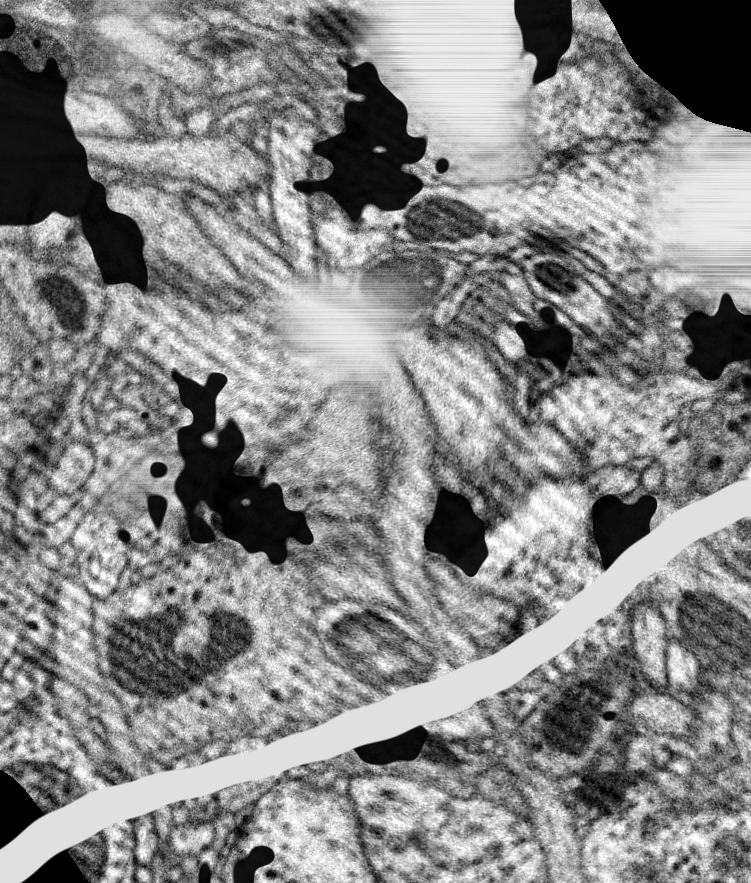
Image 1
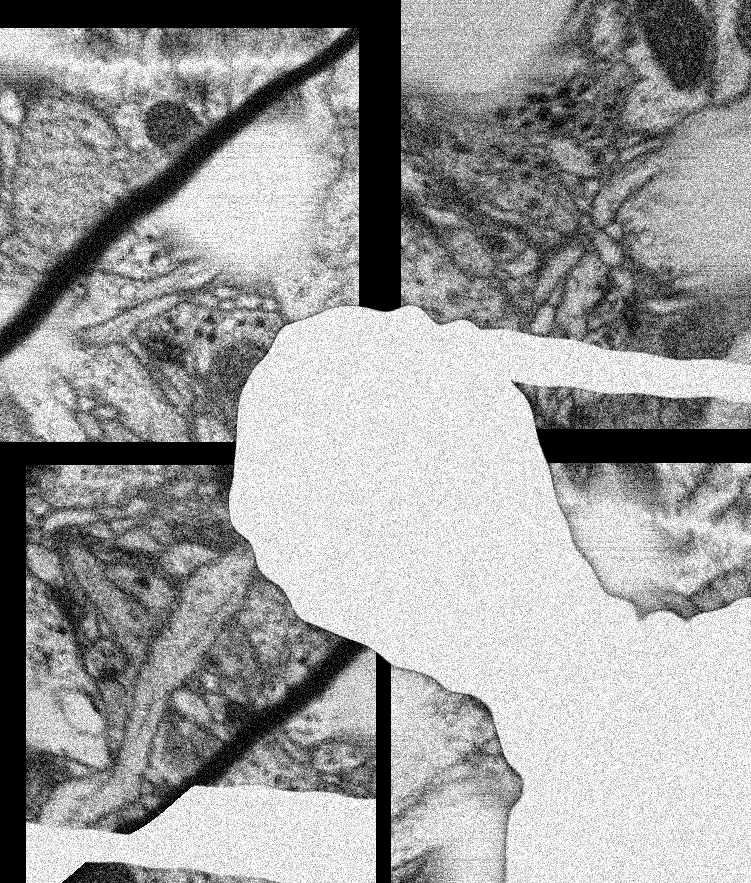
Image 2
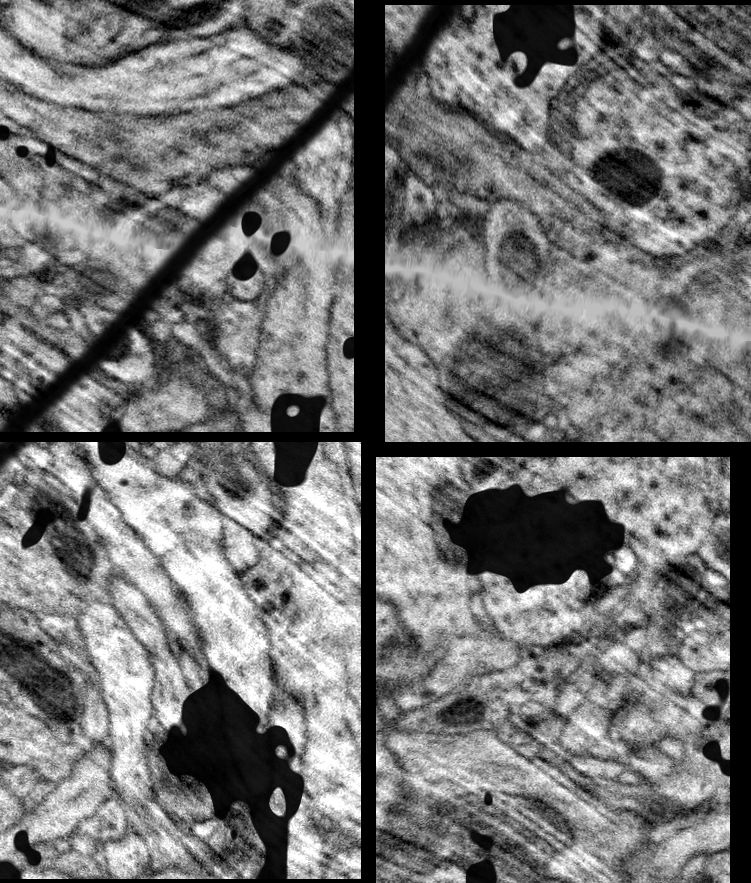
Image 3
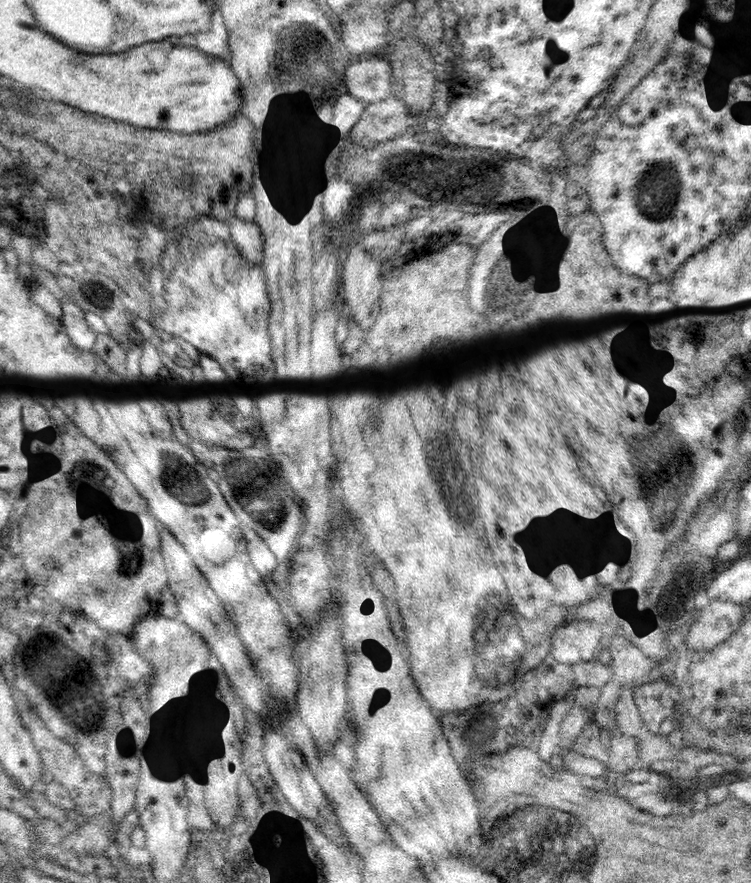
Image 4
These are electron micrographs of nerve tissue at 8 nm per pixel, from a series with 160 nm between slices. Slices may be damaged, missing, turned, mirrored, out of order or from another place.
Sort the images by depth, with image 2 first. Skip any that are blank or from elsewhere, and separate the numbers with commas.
2, 1, 4, 3

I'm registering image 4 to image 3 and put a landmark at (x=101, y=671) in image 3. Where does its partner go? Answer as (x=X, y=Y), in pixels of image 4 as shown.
(x=136, y=680)

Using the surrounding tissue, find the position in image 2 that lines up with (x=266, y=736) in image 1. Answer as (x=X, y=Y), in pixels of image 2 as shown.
(x=285, y=742)

